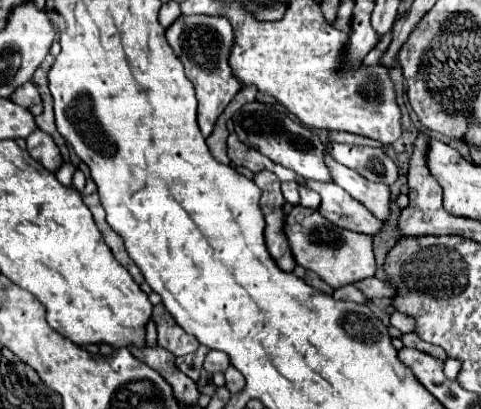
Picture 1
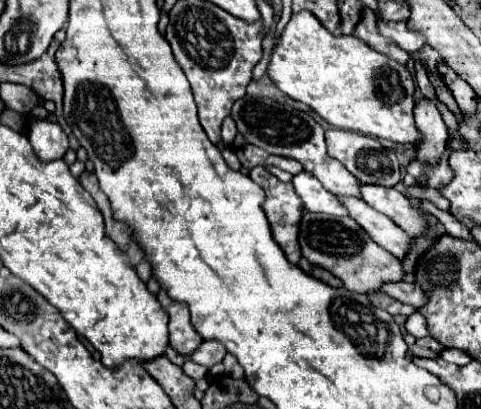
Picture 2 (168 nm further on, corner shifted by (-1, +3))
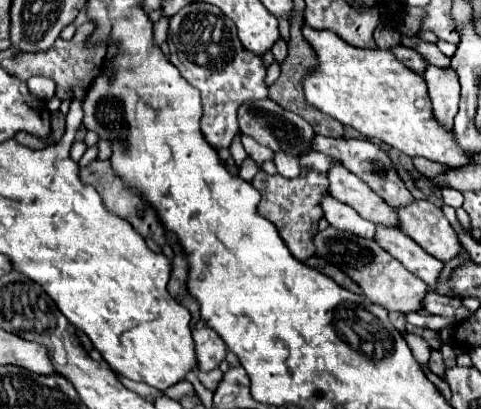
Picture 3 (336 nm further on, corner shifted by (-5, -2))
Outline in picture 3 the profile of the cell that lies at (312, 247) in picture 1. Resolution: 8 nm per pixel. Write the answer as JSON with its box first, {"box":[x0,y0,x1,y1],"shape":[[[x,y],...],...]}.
{"box":[313,227,427,313],"shape":[[[327,227],[319,231],[313,239],[315,243],[315,255],[337,269],[341,269],[345,275],[349,275],[363,291],[363,295],[387,309],[387,311],[401,311],[401,313],[411,313],[421,309],[421,301],[427,293],[427,285],[409,273],[397,259],[393,259],[385,249],[381,249],[373,239],[363,239],[359,235],[351,235],[345,231],[335,231],[335,227]]]}

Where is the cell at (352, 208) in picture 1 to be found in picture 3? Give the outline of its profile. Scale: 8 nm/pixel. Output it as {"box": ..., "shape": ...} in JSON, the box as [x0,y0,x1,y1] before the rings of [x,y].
{"box":[375,225,443,289],"shape":[[[377,225],[375,243],[383,247],[387,253],[391,253],[407,271],[421,277],[429,285],[429,289],[435,289],[435,281],[439,271],[443,269],[443,263],[433,255],[425,253],[419,245],[415,245],[415,241],[403,235],[401,229]]]}

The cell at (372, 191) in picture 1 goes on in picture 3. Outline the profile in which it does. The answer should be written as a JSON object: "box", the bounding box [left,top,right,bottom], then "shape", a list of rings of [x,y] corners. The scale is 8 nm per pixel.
{"box":[395,201,461,261],"shape":[[[413,201],[407,207],[397,207],[395,213],[401,231],[429,255],[439,261],[449,261],[459,253],[461,245],[457,235],[437,205],[429,201]]]}

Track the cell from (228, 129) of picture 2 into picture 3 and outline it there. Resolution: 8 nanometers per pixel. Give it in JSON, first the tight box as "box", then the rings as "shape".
{"box":[229,133,247,165],"shape":[[[237,133],[237,135],[235,135],[235,139],[231,141],[231,147],[229,147],[229,153],[231,153],[231,157],[235,159],[235,163],[237,163],[237,165],[241,165],[241,163],[245,161],[247,153],[243,151],[243,145],[241,145],[241,135],[239,135],[239,133]]]}

